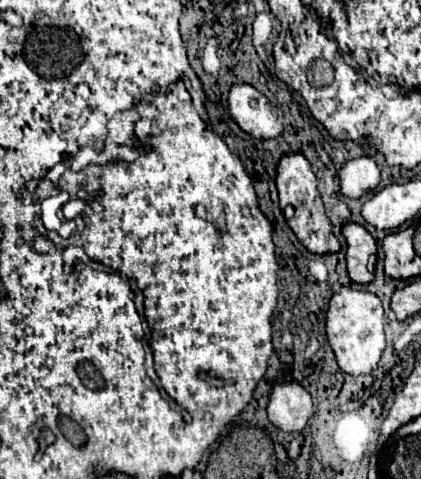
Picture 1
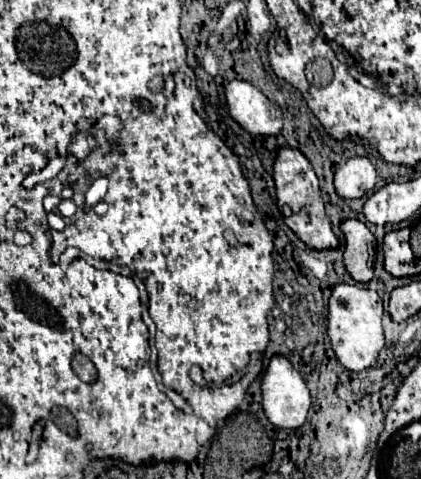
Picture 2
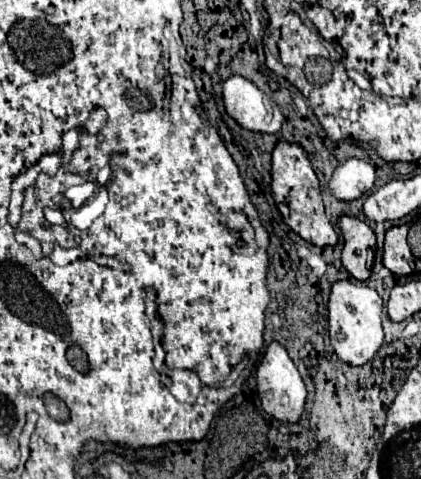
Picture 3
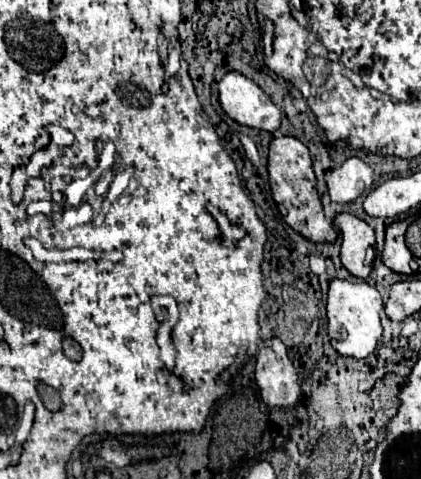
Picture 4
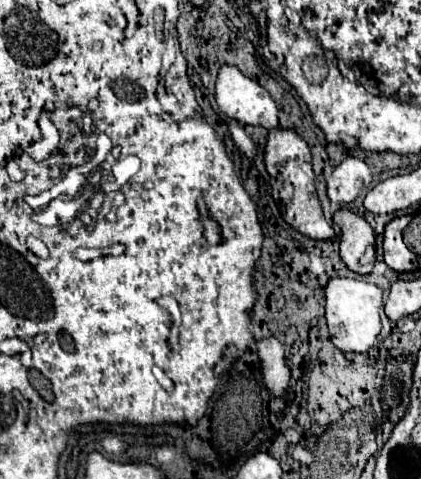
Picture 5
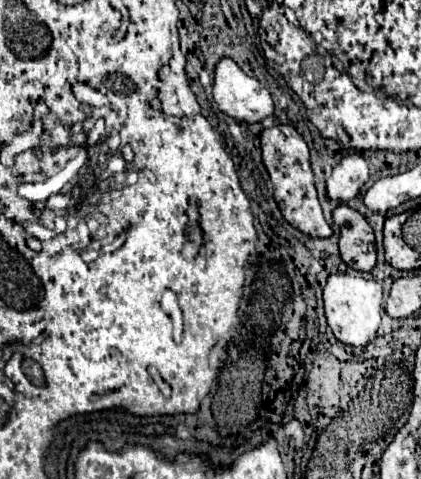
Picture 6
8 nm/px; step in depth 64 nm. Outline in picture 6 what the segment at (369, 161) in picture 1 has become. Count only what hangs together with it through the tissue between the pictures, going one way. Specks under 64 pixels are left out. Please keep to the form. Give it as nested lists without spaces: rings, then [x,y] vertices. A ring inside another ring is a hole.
[[[350,154],[340,160],[328,178],[328,196],[334,202],[352,200],[368,182],[370,170],[360,154]]]

